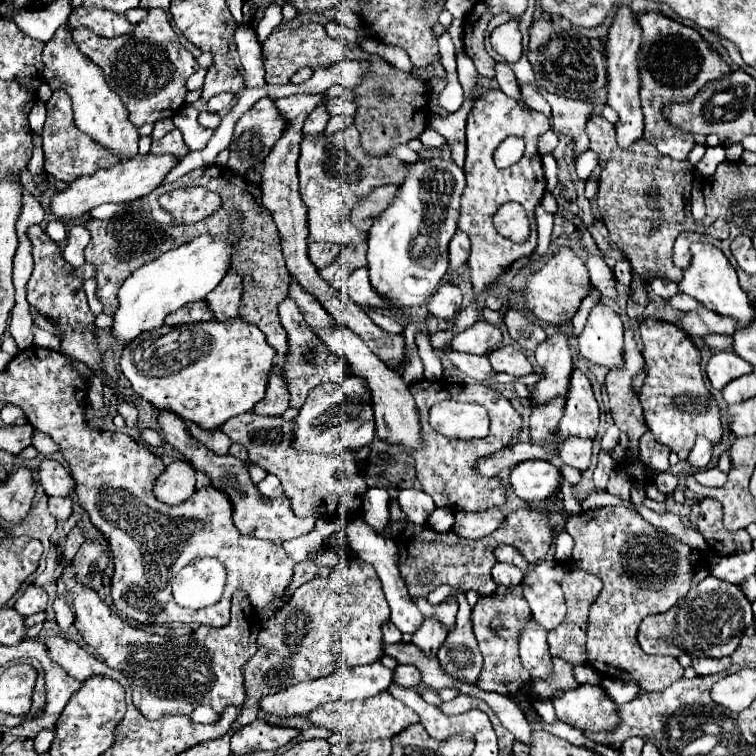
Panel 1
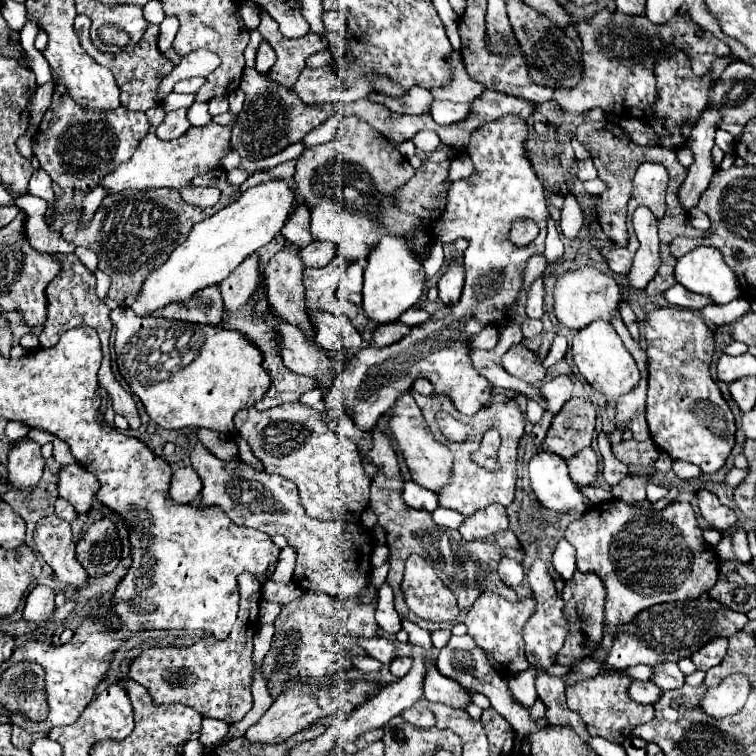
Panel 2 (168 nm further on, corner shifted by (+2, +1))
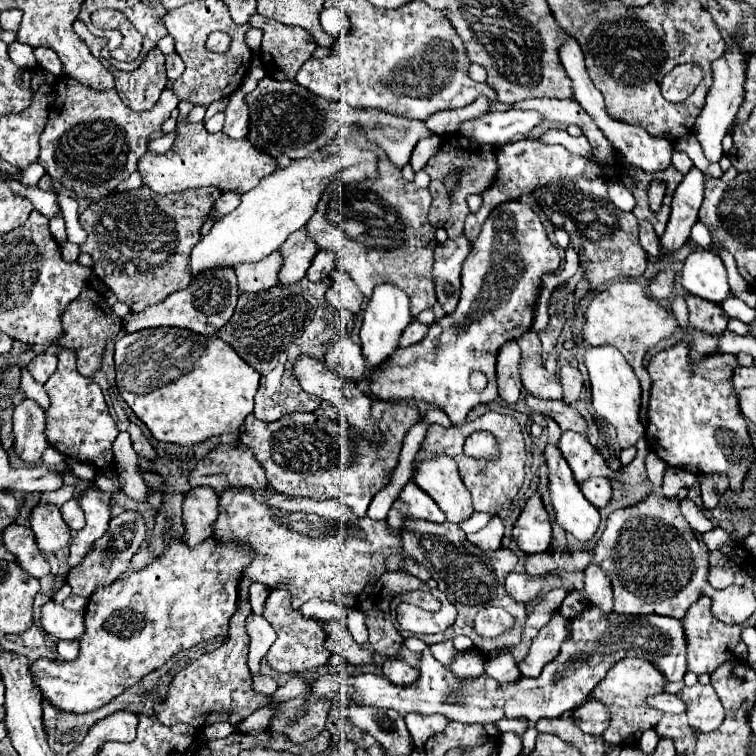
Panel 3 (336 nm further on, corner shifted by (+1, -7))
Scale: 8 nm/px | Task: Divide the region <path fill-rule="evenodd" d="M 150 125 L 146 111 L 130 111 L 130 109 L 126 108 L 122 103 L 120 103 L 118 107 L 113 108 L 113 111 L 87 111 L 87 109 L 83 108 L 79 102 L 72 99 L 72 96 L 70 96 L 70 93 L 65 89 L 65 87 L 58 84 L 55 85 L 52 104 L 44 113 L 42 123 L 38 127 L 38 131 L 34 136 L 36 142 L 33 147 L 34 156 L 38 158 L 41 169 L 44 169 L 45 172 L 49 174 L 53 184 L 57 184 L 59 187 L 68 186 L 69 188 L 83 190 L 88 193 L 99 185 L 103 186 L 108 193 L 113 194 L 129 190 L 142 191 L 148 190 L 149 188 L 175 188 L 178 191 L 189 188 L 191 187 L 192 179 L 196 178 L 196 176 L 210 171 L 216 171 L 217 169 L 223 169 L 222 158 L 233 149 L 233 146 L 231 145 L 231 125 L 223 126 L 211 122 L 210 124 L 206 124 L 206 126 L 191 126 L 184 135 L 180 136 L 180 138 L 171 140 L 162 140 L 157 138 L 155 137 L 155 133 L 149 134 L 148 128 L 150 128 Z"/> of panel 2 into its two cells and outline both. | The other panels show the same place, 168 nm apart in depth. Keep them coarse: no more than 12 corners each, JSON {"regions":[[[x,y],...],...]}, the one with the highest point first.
{"regions":[[[58,84],[34,136],[53,184],[88,193],[130,161],[146,111],[87,111]],[[231,125],[146,134],[99,181],[108,193],[191,187],[223,169]]]}

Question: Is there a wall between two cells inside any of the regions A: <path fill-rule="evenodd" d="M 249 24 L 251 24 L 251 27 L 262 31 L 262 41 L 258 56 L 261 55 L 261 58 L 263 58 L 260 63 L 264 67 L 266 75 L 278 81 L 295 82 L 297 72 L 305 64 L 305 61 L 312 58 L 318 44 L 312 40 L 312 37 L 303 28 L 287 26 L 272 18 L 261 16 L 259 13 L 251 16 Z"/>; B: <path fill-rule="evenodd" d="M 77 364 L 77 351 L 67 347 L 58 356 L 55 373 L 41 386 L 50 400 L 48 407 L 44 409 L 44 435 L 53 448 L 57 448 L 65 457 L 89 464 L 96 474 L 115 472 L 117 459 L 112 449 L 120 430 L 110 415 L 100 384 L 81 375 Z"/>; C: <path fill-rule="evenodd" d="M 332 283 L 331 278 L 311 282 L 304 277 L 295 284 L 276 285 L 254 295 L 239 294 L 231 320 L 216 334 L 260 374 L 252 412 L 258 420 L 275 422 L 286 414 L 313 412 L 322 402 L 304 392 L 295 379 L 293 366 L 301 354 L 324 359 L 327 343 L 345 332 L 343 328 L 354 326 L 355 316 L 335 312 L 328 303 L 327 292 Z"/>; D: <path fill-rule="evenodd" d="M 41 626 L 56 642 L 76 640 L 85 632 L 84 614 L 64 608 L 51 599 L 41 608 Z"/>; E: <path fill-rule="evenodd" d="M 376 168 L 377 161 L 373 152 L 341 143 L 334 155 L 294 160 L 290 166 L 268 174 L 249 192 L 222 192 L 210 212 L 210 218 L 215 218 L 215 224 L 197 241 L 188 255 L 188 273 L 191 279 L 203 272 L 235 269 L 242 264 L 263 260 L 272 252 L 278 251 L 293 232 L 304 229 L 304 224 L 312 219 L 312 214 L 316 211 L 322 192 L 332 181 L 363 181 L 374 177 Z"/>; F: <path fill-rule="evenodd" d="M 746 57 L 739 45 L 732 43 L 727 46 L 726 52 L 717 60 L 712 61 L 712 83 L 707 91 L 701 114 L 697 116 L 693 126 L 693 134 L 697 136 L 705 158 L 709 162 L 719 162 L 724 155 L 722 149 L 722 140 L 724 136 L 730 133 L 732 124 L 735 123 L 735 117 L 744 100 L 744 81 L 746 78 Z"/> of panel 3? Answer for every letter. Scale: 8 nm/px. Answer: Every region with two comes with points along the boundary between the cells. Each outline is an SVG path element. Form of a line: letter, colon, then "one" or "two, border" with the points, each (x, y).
A: one
B: one
C: one
D: one
E: two, border (242, 193), (240, 202), (232, 210), (215, 219)
F: one

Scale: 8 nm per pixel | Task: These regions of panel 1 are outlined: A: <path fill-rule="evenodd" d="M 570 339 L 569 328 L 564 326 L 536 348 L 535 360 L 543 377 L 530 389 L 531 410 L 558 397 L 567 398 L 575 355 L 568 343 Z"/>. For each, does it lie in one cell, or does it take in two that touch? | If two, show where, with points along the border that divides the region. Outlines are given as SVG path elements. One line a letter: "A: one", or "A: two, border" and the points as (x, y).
A: one

